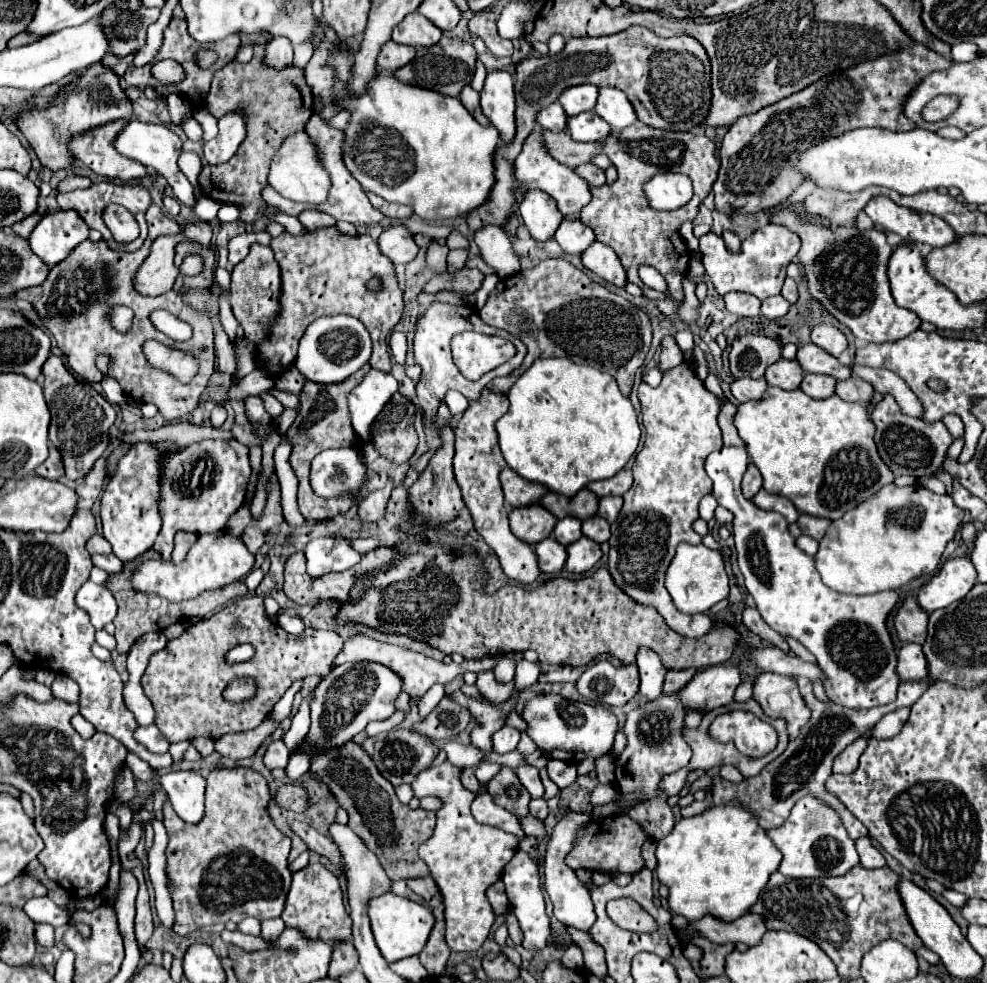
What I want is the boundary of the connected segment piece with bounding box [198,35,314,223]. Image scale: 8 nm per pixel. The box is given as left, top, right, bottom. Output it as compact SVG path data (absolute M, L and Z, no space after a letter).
M264 35L264 39L264 43L254 43L254 57L250 63L232 61L230 65L214 73L212 91L208 93L204 105L206 111L214 117L222 117L232 109L246 109L246 115L250 119L246 123L246 139L242 141L236 155L222 165L204 165L198 175L202 193L214 201L240 207L240 219L244 223L262 219L262 211L270 209L266 207L266 201L262 201L262 189L266 187L270 161L280 149L282 141L288 135L302 131L306 127L306 121L314 113L314 95L310 85L306 83L304 69L294 65L274 69L266 65L266 45L272 37Z

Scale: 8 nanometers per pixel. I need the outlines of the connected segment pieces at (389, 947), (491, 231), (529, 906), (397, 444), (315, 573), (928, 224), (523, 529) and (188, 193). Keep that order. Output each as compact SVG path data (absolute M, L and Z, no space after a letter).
M384 893L384 895L372 897L368 901L368 917L372 923L372 933L374 933L376 945L388 963L418 955L424 949L428 935L434 927L434 915L428 907L422 907L422 905L418 905L406 897L394 895L394 893Z
M482 227L474 233L474 241L480 249L480 255L488 267L496 271L496 275L510 277L520 271L520 259L512 249L512 241L502 227Z
M516 851L512 861L504 867L502 881L506 885L506 895L512 905L512 913L520 921L520 929L524 933L524 943L522 943L524 949L528 951L544 949L552 937L552 929L550 929L550 917L546 915L546 903L544 903L542 885L540 885L540 871L530 859L530 855L524 851Z
M396 393L378 415L376 427L372 427L372 443L376 445L376 451L394 465L408 463L418 447L418 435L412 423L414 415L416 407Z
M344 537L336 539L312 539L304 555L308 559L306 573L310 577L322 577L332 571L346 571L360 561L360 553L354 551Z
M884 195L870 199L864 211L874 221L874 225L880 225L882 231L898 233L904 241L926 243L930 247L946 247L958 239L956 231L950 229L950 225L946 225L946 221L940 217L900 207Z
M538 503L510 511L512 533L528 545L536 545L542 539L550 537L556 521L558 519L546 507L542 507Z
M134 119L134 121L128 121L128 125L118 133L118 137L112 141L112 145L120 155L130 157L130 159L146 165L148 169L154 169L154 171L162 173L168 179L168 183L174 189L180 203L184 203L184 205L194 203L194 195L192 195L194 189L192 189L192 185L188 183L188 179L184 177L184 173L180 171L180 167L176 163L178 155L182 153L182 141L170 127L154 125L154 123L142 123L138 119Z

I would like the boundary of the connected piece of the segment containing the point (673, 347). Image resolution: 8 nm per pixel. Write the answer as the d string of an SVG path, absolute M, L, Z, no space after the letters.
M672 335L662 337L662 341L660 341L660 349L662 349L662 353L660 353L660 365L658 365L660 371L672 369L672 367L676 367L676 365L680 365L680 363L684 361L684 357L682 357L682 349L678 349L678 343L674 341Z

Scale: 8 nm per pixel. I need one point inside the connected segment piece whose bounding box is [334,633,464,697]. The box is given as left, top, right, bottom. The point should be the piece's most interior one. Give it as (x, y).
(418, 673)

